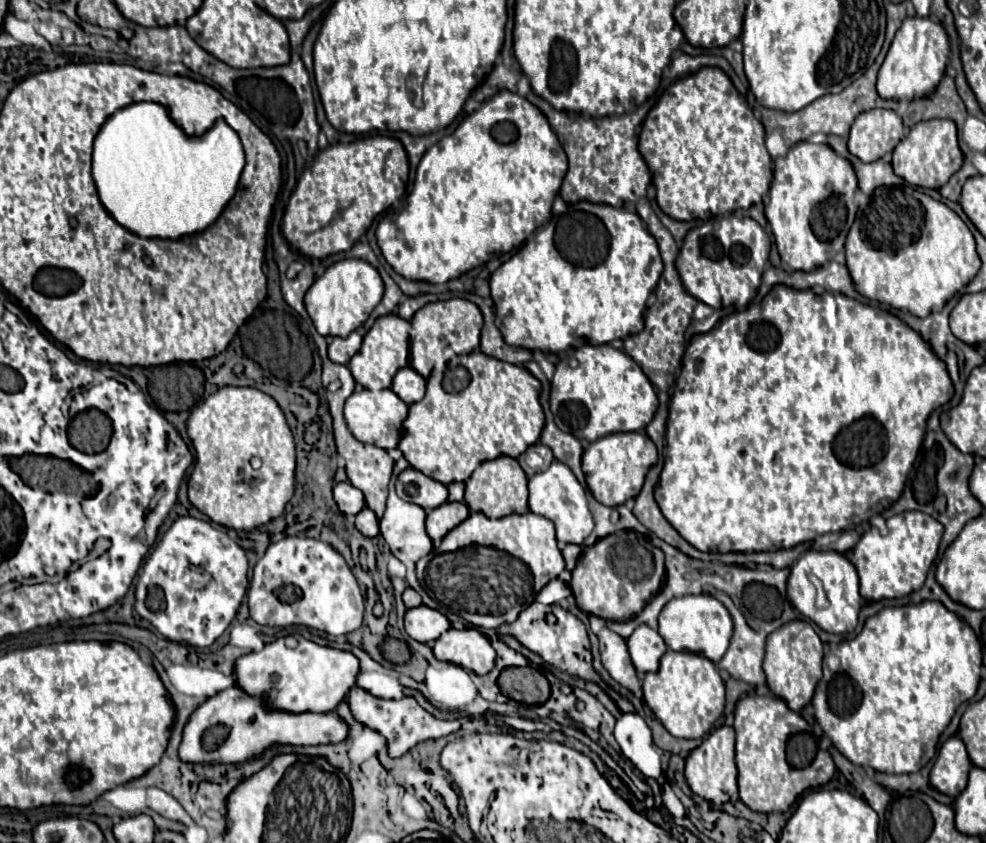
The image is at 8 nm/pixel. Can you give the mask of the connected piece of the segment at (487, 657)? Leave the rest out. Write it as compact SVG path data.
M449 629L433 645L433 655L439 661L455 663L477 675L485 675L495 665L495 649L489 639L477 629Z

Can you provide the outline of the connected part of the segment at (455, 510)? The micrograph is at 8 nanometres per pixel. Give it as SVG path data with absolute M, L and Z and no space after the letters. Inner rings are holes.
M443 503L441 507L427 513L425 519L427 535L433 541L439 541L467 517L469 517L469 507L465 503Z

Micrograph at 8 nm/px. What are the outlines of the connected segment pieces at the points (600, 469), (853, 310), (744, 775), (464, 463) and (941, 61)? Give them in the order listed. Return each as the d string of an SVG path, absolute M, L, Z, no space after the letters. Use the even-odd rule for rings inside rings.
M639 432L613 433L593 441L585 449L581 469L585 473L585 481L593 497L603 505L617 507L623 505L627 499L639 495L645 483L645 475L655 463L657 463L657 447L647 435Z
M775 285L761 303L749 305L745 311L735 311L721 319L713 331L695 335L689 343L669 403L665 435L667 453L661 481L655 489L655 501L677 533L699 551L775 551L781 547L789 549L799 543L813 541L825 533L847 531L851 525L867 521L873 513L885 511L899 499L905 479L919 453L927 417L935 407L947 403L951 395L953 383L943 361L937 359L933 349L921 339L919 333L907 327L893 313L859 303L841 293L817 295L811 289L795 291L785 285Z
M743 697L735 709L735 733L739 797L753 811L787 811L805 789L825 785L835 773L835 763L831 755L827 751L817 753L817 741L813 739L813 735L797 733L789 739L789 707L777 697ZM785 745L789 763L785 761Z
M481 351L459 355L453 365L433 369L425 397L409 407L409 417L403 423L405 435L398 448L413 469L443 485L467 481L479 463L501 455L519 457L539 441L545 425L539 393L541 383L525 367L499 361ZM461 367L469 373L465 387L447 391L443 387L445 375L453 375L453 381L459 381L455 369Z
M907 17L899 27L887 51L887 57L879 69L879 75L877 75L879 97L881 99L921 99L923 95L931 95L931 91L935 91L941 77L945 75L947 61L949 61L949 37L945 29L939 23L931 21L929 17Z

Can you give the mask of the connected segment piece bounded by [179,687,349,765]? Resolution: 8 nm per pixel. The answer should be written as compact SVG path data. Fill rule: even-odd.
M231 687L227 691L221 691L219 695L213 695L211 699L207 699L203 705L199 705L191 713L191 717L183 729L183 739L179 745L179 759L183 759L183 763L203 763L203 765L245 763L245 761L253 761L253 759L261 757L273 745L297 747L297 745L341 743L347 739L347 731L349 731L347 725L335 713L293 715L293 713L283 713L283 711L269 711L261 699L247 695L239 687ZM217 723L227 725L231 729L231 733L225 739L225 743L221 743L221 747L217 747L213 751L205 751L201 745L203 733L207 727L217 725Z

